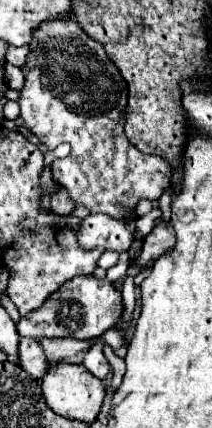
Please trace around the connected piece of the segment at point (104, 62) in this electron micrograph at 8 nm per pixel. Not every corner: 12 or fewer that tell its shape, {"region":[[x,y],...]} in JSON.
{"region":[[76,20],[44,22],[18,126],[54,182],[124,220],[170,164],[124,136],[128,86]]}

